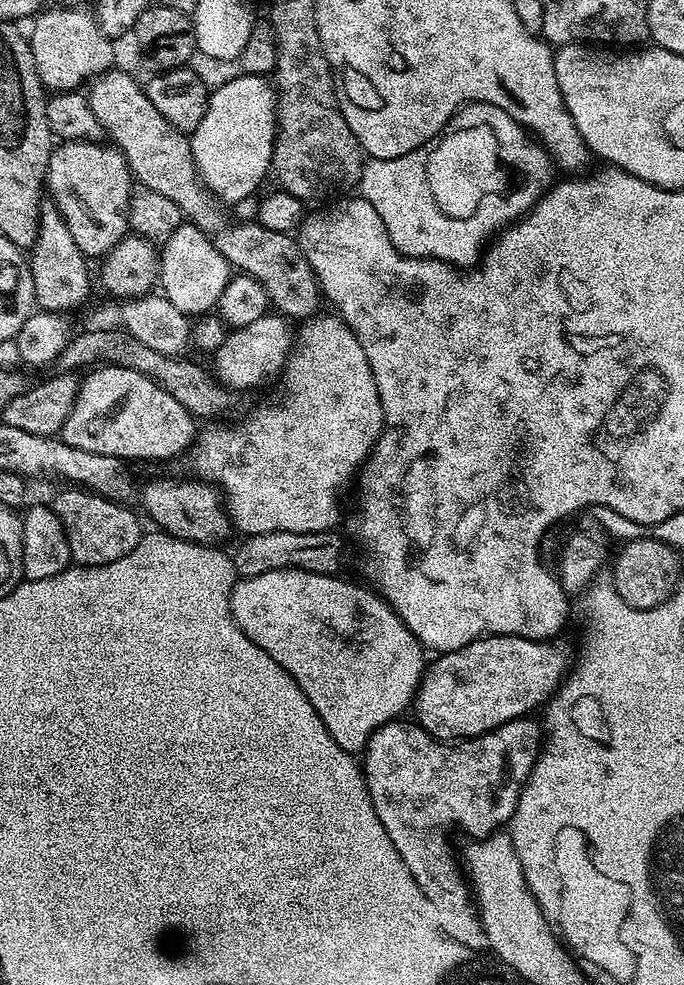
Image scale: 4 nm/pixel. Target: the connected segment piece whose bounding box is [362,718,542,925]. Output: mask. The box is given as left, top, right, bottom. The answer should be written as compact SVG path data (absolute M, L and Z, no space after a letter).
M397 718L382 725L372 732L367 746L362 753L362 771L364 781L370 794L370 802L374 802L374 814L378 814L378 822L390 834L390 842L394 842L394 850L402 854L402 862L406 862L406 870L414 874L414 882L434 902L441 917L449 925L473 924L478 920L478 909L474 903L469 877L462 867L461 861L452 853L452 844L448 835L457 828L465 832L468 838L483 838L501 831L511 821L514 810L518 806L520 791L542 747L542 728L532 718L511 720L481 736L473 736L471 740L445 742L435 740L430 733L415 722L403 724Z

